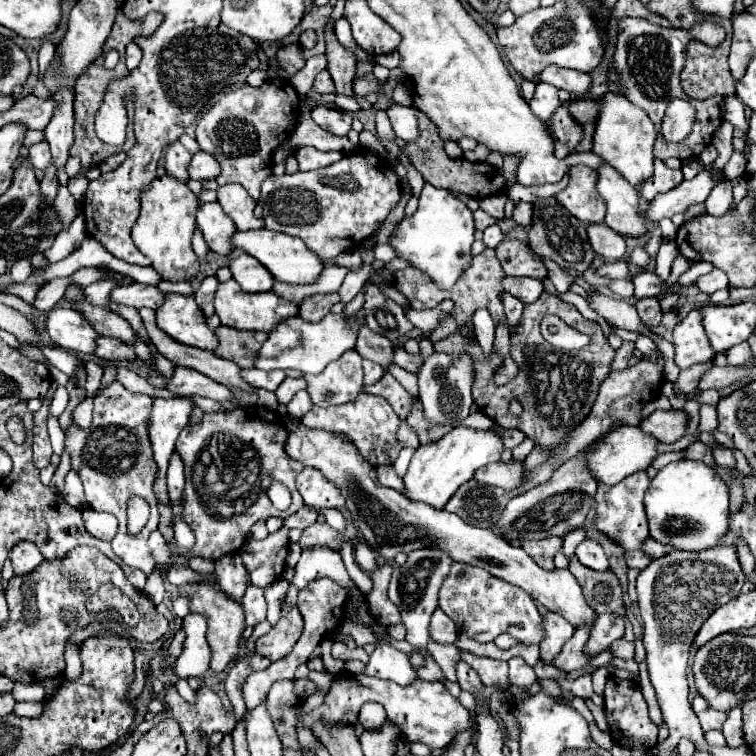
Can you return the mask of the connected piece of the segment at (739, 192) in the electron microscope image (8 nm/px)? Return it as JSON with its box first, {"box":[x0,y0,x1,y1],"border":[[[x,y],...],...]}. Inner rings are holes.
{"box":[731,174,747,207],"border":[[[743,174],[741,178],[736,178],[733,183],[733,201],[731,207],[737,205],[747,194],[747,177]]]}

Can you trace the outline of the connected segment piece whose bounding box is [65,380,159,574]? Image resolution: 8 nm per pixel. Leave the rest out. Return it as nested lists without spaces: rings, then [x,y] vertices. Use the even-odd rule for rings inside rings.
[[[115,380],[113,384],[109,384],[107,388],[101,388],[93,396],[93,406],[95,406],[93,408],[93,422],[91,422],[89,428],[81,428],[75,422],[71,422],[71,426],[67,428],[67,432],[65,432],[65,452],[69,452],[71,466],[73,466],[73,470],[77,470],[77,474],[79,474],[83,486],[85,486],[87,504],[97,512],[111,512],[119,520],[117,536],[111,540],[113,552],[125,564],[133,566],[133,568],[139,568],[145,574],[149,574],[149,568],[153,568],[153,558],[149,556],[149,550],[147,550],[147,536],[159,524],[159,506],[157,506],[157,500],[153,496],[153,480],[155,480],[157,464],[153,460],[153,450],[151,450],[151,440],[149,440],[149,414],[151,414],[151,408],[153,408],[153,398],[145,396],[145,394],[133,394],[133,392],[125,390],[123,384],[119,384]],[[129,496],[141,496],[151,506],[149,522],[145,524],[145,528],[137,536],[129,536],[127,530],[125,530],[125,526],[127,526],[125,502],[127,502]]]

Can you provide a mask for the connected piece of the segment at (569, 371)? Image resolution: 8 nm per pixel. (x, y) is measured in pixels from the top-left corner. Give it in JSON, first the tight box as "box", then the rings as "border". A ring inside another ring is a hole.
{"box":[433,292,615,448],"border":[[[543,292],[539,300],[525,304],[523,324],[517,324],[511,328],[511,352],[509,354],[519,364],[519,374],[509,384],[497,386],[493,382],[493,372],[503,362],[503,358],[495,348],[491,356],[485,356],[477,338],[471,336],[471,330],[473,326],[467,326],[467,328],[463,326],[459,334],[453,334],[449,338],[435,342],[433,348],[437,352],[439,350],[449,352],[451,356],[457,356],[457,352],[469,352],[475,362],[473,400],[477,408],[485,416],[501,424],[503,428],[519,428],[521,432],[525,432],[527,438],[535,440],[535,444],[541,448],[553,448],[553,444],[557,444],[557,440],[561,440],[561,436],[569,432],[573,424],[581,424],[581,420],[589,414],[589,408],[593,406],[593,400],[597,398],[597,388],[601,380],[605,380],[605,376],[609,374],[613,358],[615,358],[615,350],[609,346],[607,338],[603,336],[603,328],[597,322],[585,320],[573,304],[563,302],[559,296],[547,294],[547,292]],[[545,314],[557,314],[567,326],[579,328],[579,332],[589,334],[591,342],[585,348],[573,350],[573,352],[551,346],[549,342],[545,342],[539,330],[539,322]],[[513,396],[517,396],[523,404],[521,420],[513,420],[513,416],[505,412],[505,404],[509,404]]]}

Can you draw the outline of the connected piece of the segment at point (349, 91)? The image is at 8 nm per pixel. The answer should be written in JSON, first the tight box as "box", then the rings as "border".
{"box":[325,18,357,96],"border":[[[329,18],[325,24],[325,56],[327,56],[327,70],[335,82],[335,92],[353,96],[353,76],[357,56],[353,50],[347,50],[335,36],[333,20]]]}

